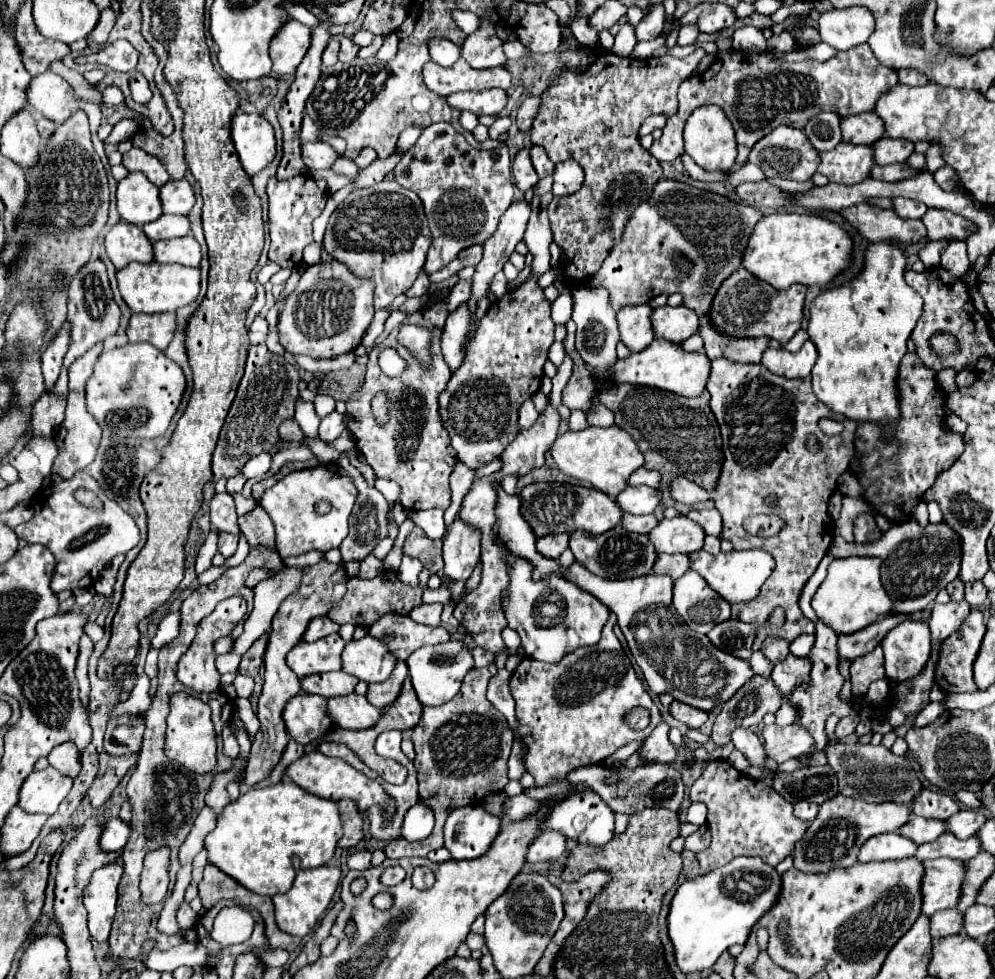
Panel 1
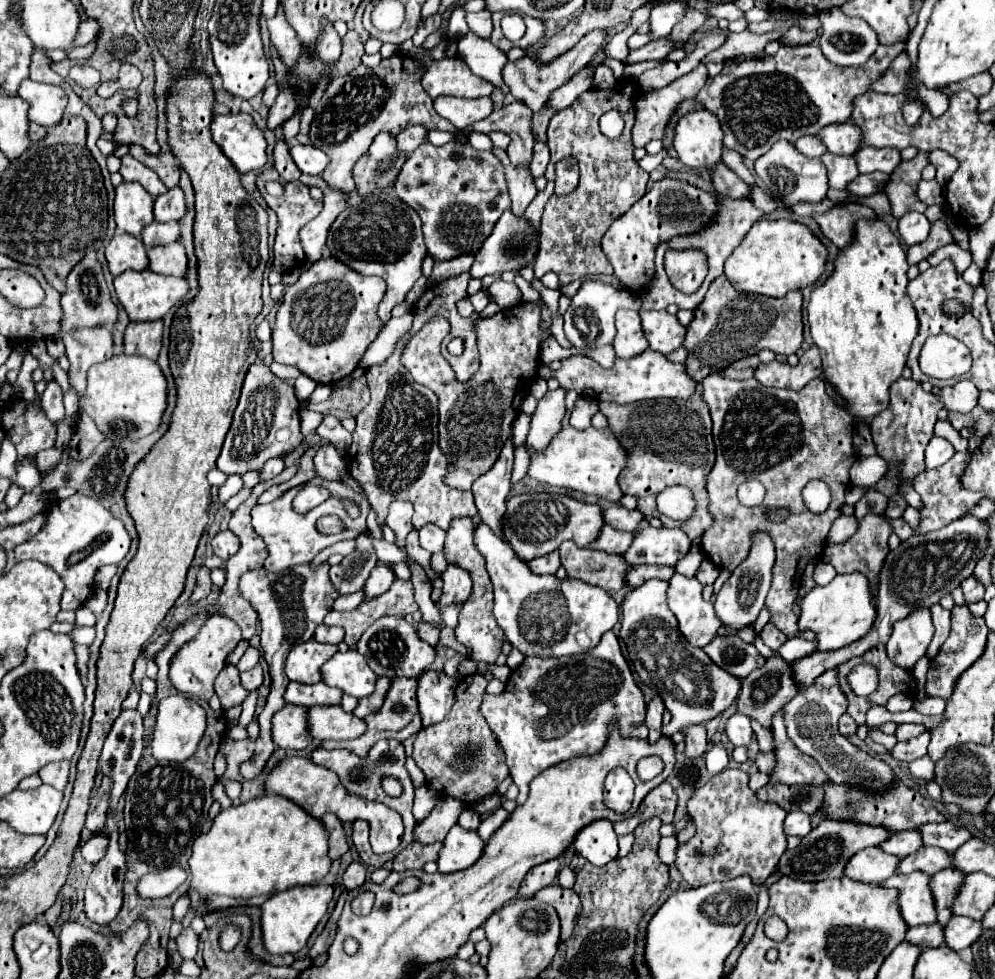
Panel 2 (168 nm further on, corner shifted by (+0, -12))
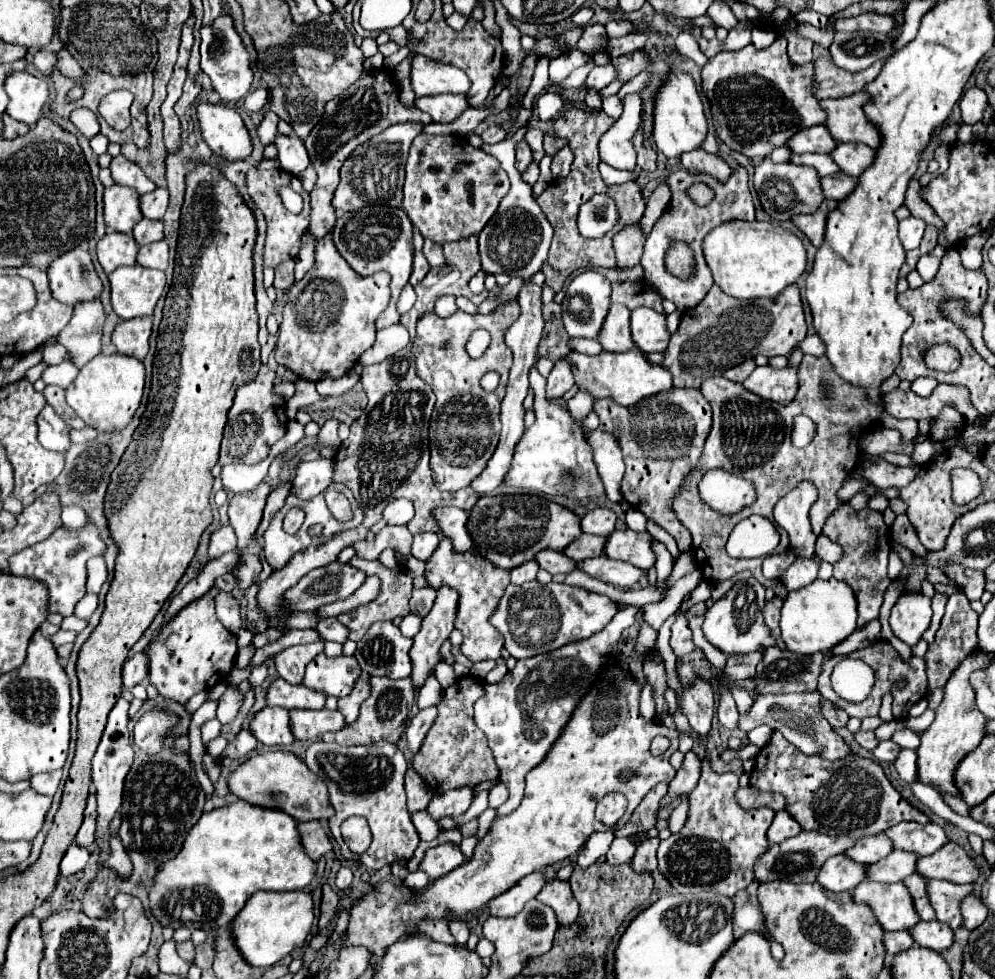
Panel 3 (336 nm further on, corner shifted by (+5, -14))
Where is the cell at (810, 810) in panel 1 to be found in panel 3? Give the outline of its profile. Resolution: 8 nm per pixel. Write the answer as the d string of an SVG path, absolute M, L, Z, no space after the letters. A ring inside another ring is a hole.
M781 810L775 814L775 820L767 832L767 838L771 840L771 844L775 844L775 842L783 842L791 836L797 836L799 832L801 832L801 826L797 824L797 820L789 812Z

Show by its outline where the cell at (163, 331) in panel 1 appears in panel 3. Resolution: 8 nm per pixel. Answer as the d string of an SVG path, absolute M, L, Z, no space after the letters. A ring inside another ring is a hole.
M141 316L139 320L119 322L113 332L113 344L121 354L143 360L149 352L151 326L153 326L153 316Z

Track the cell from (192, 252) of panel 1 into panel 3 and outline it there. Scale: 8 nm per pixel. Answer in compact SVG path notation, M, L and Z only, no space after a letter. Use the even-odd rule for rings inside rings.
M165 240L147 244L139 248L137 264L145 268L157 268L157 270L167 270L167 260L169 260L169 246Z

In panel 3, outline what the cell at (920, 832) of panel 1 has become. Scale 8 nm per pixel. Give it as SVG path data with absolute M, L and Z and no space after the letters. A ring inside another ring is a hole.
M877 834L877 836L867 836L857 840L855 848L849 848L845 854L851 856L855 862L875 864L881 858L889 856L891 850L893 850L893 842L885 834Z

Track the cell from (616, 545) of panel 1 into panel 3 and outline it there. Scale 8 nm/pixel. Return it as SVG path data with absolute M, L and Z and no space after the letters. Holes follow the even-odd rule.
M547 548L547 550L539 552L539 556L535 556L535 558L537 558L539 566L545 568L547 572L551 572L551 574L569 574L569 572L577 570L575 560L571 560L569 556L565 556L559 550Z

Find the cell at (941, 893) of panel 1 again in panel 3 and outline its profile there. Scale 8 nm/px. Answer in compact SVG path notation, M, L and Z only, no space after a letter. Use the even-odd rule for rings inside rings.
M863 880L855 888L855 902L869 904L879 918L879 924L883 924L883 930L909 930L921 922L903 882L879 884Z

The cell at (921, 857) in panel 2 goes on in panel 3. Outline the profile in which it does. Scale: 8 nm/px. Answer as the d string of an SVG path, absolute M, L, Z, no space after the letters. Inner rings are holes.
M893 850L891 856L875 862L867 870L867 878L875 882L903 882L907 876L917 872L919 856L915 852Z

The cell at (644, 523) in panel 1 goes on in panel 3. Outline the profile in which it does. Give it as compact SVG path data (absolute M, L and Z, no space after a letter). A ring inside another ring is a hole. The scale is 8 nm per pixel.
M581 534L575 542L571 542L563 552L581 562L581 560L587 560L587 558L597 558L597 556L603 556L605 554L605 542L607 538L603 536L595 536L595 534Z

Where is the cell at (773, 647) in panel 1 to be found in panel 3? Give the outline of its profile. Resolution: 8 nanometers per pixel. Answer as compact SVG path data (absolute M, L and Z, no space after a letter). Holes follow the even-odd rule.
M773 598L765 604L763 608L763 618L765 618L765 626L771 630L771 636L773 638L779 638L781 630L779 630L779 610L781 610L781 600L779 598Z

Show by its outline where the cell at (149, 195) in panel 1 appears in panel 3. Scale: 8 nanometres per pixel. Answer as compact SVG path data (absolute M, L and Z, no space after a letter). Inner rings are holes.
M113 184L105 188L103 196L105 224L115 232L131 232L133 226L143 218L139 210L139 194L135 188Z

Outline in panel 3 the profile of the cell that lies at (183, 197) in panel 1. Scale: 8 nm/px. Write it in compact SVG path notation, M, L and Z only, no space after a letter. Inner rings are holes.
M157 188L141 196L141 212L145 218L151 218L151 220L161 220L165 216L167 204L169 204L167 188Z

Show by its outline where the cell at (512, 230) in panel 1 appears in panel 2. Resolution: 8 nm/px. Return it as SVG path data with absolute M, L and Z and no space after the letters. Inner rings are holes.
M494 148L492 152L500 158L500 162L504 164L504 170L506 170L506 182L508 182L508 190L510 190L510 198L512 198L512 212L516 216L522 216L526 206L532 202L532 198L538 192L534 186L532 172L530 172L530 168L520 170L520 166L512 166L506 150Z

